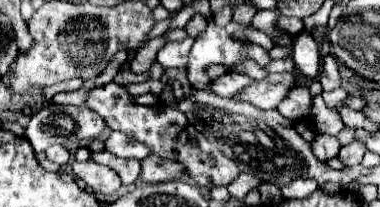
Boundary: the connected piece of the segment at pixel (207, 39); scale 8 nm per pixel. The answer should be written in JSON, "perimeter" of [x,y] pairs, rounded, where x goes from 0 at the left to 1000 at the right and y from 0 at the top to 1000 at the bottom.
{"perimeter":[[[547,116],[547,135],[516,184],[505,242],[500,242],[500,300],[495,300],[495,386],[500,415],[516,435],[542,435],[553,415],[553,377],[537,357],[537,329],[553,309],[589,309],[616,319],[647,280],[663,280],[684,319],[700,319],[711,300],[711,271],[695,232],[679,213],[663,213],[653,251],[637,242],[637,203],[647,184],[616,203],[600,155],[568,116]]]}

